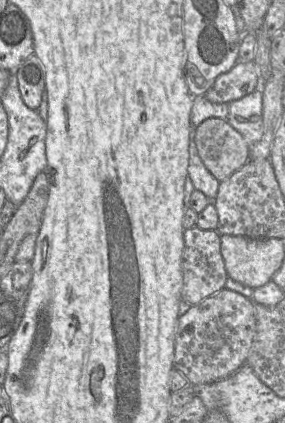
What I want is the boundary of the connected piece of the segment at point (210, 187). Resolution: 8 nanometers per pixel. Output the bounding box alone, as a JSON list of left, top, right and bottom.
[188,125,220,200]

